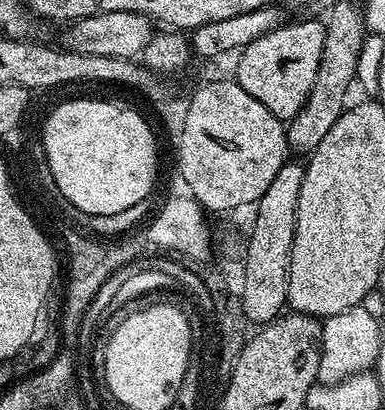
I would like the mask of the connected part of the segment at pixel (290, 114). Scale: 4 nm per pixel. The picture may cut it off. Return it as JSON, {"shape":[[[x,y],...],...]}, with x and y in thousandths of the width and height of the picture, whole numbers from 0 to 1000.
{"shape":[[[787,41],[774,51],[745,54],[626,117],[629,137],[613,185],[634,227],[655,227],[655,237],[665,237],[665,246],[675,246],[696,276],[735,295],[764,290],[790,246],[800,246],[800,227],[810,227],[810,207],[821,198],[821,173],[831,168],[831,129],[842,129],[844,54],[834,44]]]}

